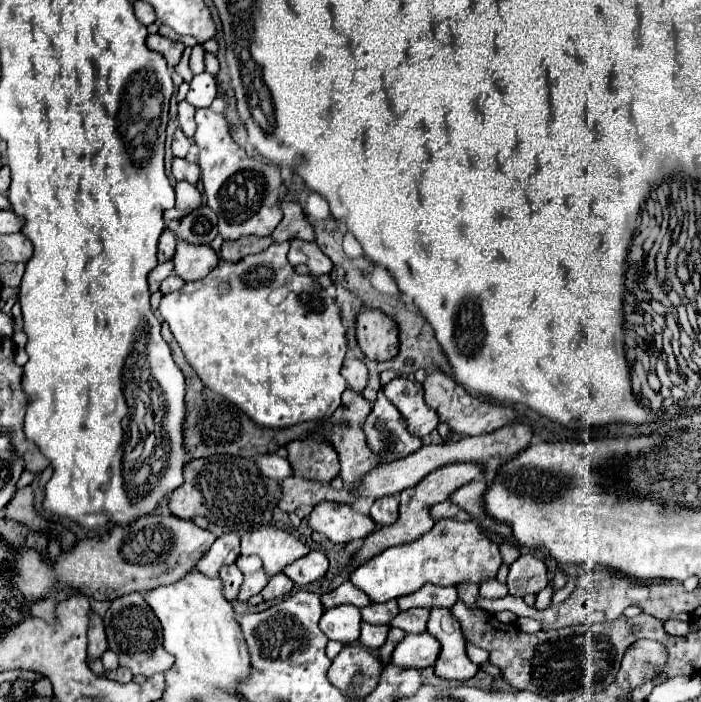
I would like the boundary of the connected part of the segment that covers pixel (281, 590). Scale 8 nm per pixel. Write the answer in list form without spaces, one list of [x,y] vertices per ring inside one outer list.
[[[279,573],[279,575],[275,575],[275,577],[269,579],[269,583],[265,585],[265,589],[263,589],[259,595],[255,595],[255,597],[249,599],[249,605],[259,605],[259,603],[263,603],[263,601],[279,599],[279,597],[287,595],[291,589],[293,589],[293,581],[291,581],[287,575]]]

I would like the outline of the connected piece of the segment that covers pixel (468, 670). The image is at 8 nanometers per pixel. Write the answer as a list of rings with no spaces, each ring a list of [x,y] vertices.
[[[431,609],[427,631],[441,643],[441,655],[433,665],[437,677],[447,681],[467,681],[475,677],[479,665],[467,657],[461,625],[449,609]]]

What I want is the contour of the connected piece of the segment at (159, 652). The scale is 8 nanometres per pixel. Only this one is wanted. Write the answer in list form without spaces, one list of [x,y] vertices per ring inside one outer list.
[[[131,593],[113,601],[109,611],[105,613],[105,631],[109,649],[119,655],[119,665],[133,671],[133,675],[151,677],[155,673],[165,673],[173,665],[173,655],[163,649],[163,631],[159,619],[151,613],[151,607],[143,601],[143,595]]]

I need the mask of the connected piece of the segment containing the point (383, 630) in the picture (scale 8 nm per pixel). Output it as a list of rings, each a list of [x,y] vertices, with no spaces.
[[[361,623],[361,643],[369,649],[379,649],[389,633],[391,625],[371,625],[371,623]]]

